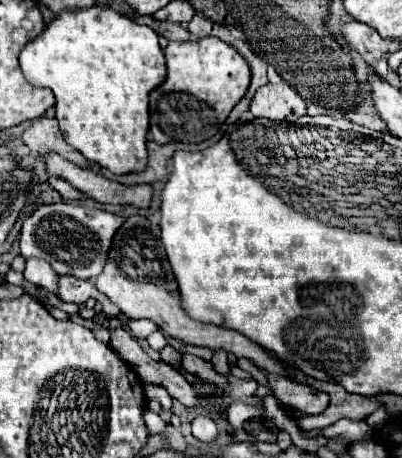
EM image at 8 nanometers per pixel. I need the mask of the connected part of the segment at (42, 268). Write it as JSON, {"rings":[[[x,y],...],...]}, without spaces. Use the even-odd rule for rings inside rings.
{"rings":[[[35,258],[27,260],[23,276],[29,282],[37,284],[37,286],[41,286],[41,288],[45,288],[45,290],[55,294],[55,280],[59,276],[53,272],[53,268],[45,260]]]}

